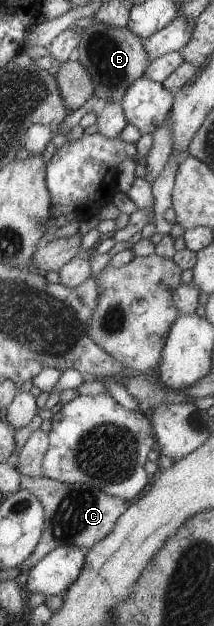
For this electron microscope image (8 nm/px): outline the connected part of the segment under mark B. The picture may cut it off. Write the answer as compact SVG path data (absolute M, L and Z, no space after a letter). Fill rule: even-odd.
M95 18L90 27L80 30L76 34L77 45L72 52L72 58L86 69L95 84L93 95L104 101L120 104L126 87L143 76L144 69L150 63L141 47L142 39L132 33L128 25L122 28L113 27Z

